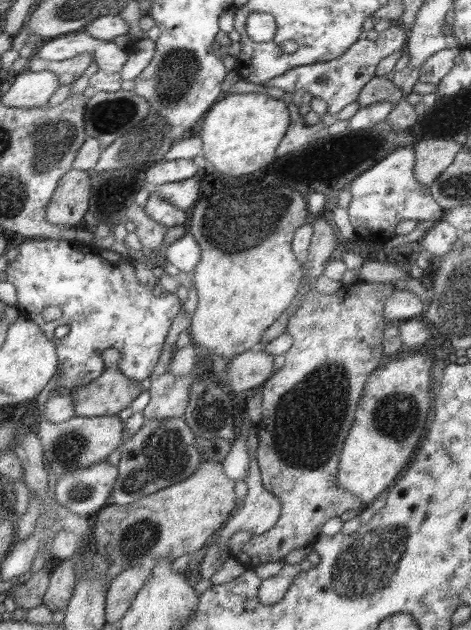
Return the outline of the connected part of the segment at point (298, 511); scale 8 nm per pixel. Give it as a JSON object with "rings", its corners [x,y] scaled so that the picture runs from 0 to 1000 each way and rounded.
{"rings":[[[771,444],[726,451],[705,467],[675,465],[665,457],[645,468],[624,498],[611,505],[605,525],[620,541],[603,560],[599,583],[582,589],[552,614],[554,665],[544,679],[544,730],[554,767],[590,790],[594,814],[586,830],[561,846],[535,848],[510,840],[486,849],[486,883],[501,892],[531,902],[601,889],[616,875],[665,865],[696,824],[718,821],[739,808],[764,810],[771,805],[760,789],[715,773],[718,722],[747,675],[773,606],[786,590],[813,575],[813,525],[824,511],[811,503],[811,490],[834,457],[832,448],[781,449]]]}

